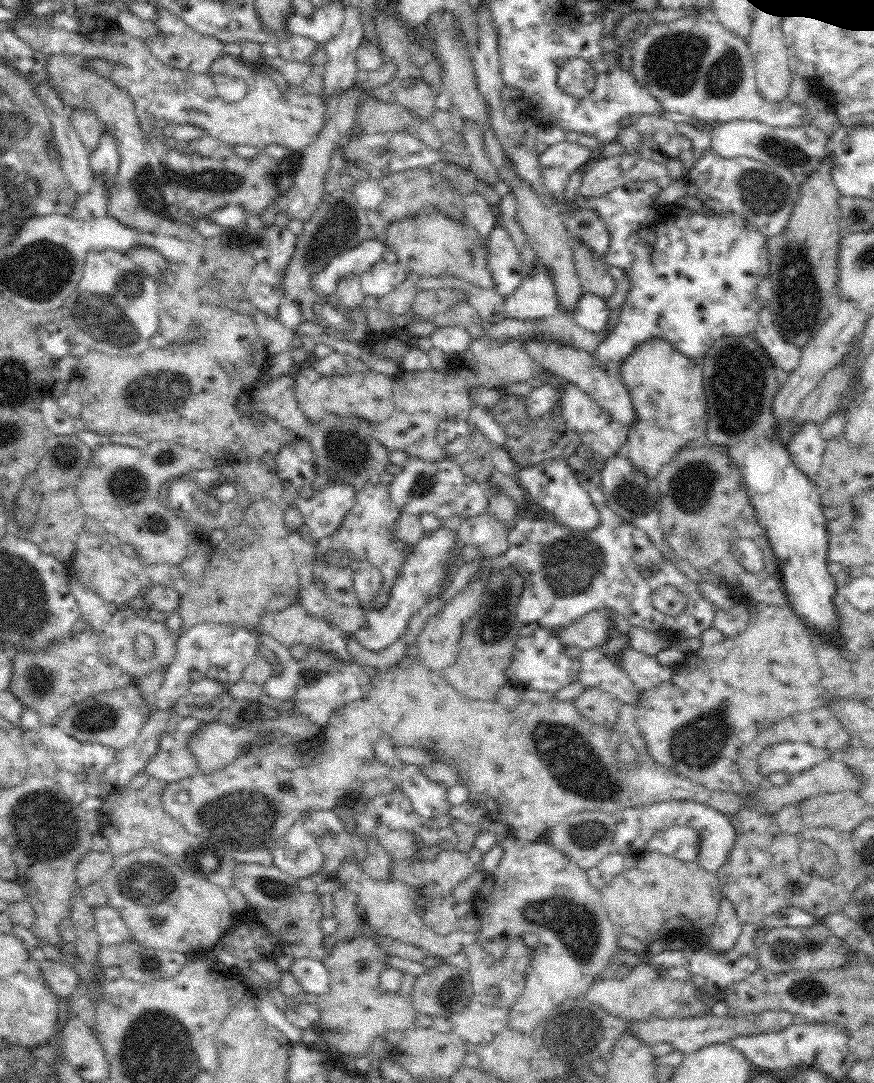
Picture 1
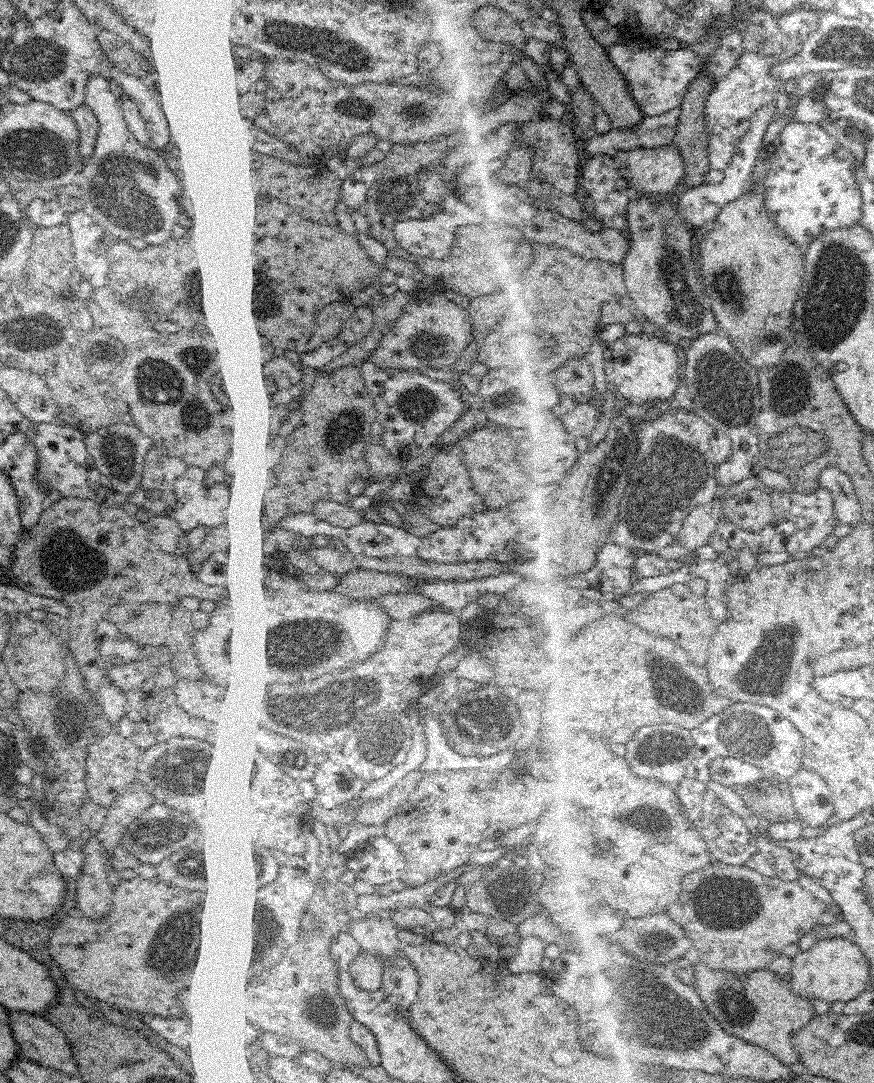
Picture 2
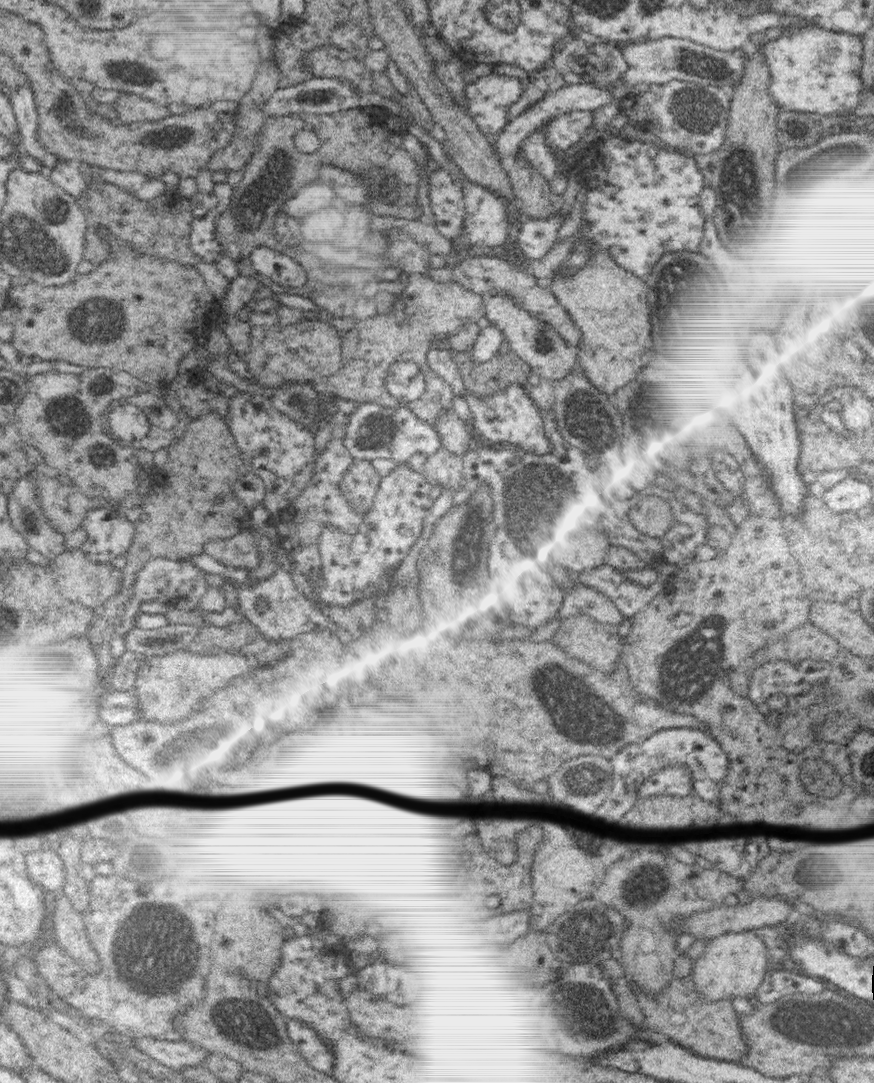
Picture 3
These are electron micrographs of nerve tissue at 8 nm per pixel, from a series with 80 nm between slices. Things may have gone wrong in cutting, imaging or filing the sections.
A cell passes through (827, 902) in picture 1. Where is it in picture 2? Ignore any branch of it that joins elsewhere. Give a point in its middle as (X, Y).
(779, 619)

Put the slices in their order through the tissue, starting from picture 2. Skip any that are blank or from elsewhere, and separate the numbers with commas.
2, 3, 1

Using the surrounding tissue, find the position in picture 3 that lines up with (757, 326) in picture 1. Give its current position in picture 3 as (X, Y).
(702, 246)

